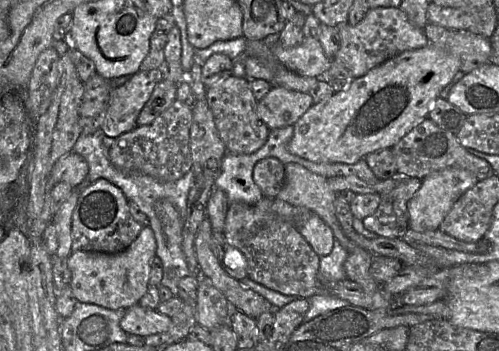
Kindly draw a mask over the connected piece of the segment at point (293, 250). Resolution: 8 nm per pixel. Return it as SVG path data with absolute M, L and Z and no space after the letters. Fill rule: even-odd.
M263 198L254 205L236 202L227 209L223 234L228 243L246 258L248 278L284 295L310 298L329 294L351 305L370 310L371 298L359 284L345 279L323 285L318 280L321 257L290 221L284 220L271 210L270 202L271 198Z

